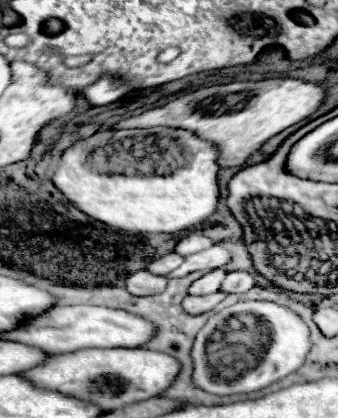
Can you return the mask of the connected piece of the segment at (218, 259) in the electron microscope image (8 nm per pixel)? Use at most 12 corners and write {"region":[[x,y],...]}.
{"region":[[216,245],[186,255],[166,279],[184,277],[192,271],[218,269],[230,261],[228,251]]}

